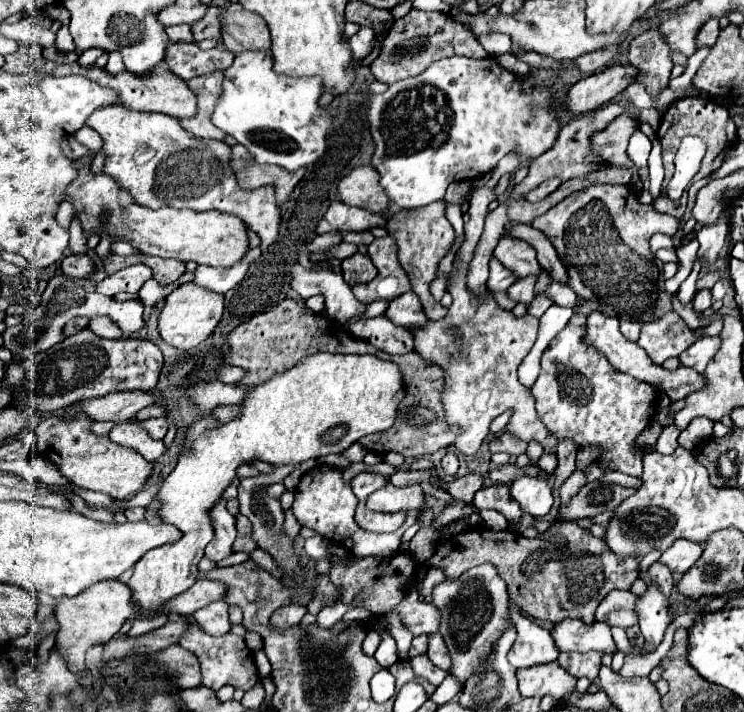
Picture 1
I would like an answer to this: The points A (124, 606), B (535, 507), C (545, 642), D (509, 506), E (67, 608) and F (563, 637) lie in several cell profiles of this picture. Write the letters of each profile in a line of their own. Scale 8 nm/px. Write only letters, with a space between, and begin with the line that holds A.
A E
B
C
D
F

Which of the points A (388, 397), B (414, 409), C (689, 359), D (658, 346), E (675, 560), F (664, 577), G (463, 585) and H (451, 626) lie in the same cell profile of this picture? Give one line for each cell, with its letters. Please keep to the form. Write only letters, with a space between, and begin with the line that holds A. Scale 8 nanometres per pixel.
A
B
C
D
E
F
G H

